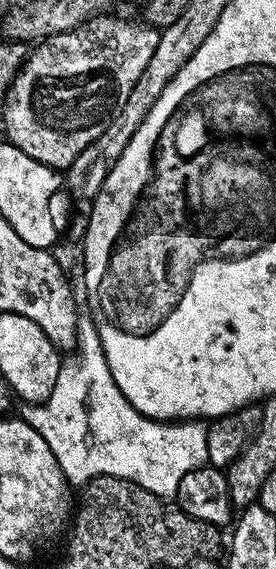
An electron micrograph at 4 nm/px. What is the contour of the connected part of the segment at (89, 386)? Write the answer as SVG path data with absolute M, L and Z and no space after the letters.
M95 355L82 357L80 364L61 363L54 394L50 394L45 404L25 407L22 419L30 426L34 426L34 430L38 430L42 438L46 438L46 446L54 450L54 458L58 458L58 466L64 471L64 477L68 479L69 485L83 486L95 476L117 476L150 490L156 496L175 497L178 482L182 482L182 478L186 478L190 470L208 464L207 427L199 420L183 422L152 420L149 416L134 410L134 406L126 402L126 394L118 390L118 382L114 382L104 355Z

